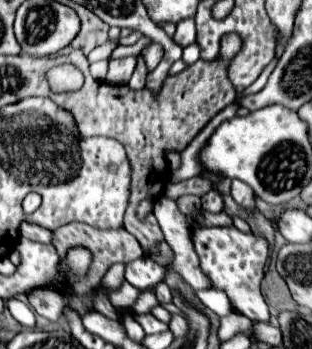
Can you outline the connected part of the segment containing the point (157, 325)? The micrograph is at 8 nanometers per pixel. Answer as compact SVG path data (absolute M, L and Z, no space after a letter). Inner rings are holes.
M146 313L146 315L138 315L136 321L142 325L142 329L144 329L146 333L164 333L164 331L168 331L168 325L162 323L162 321L158 321L158 319L152 317L150 313Z

